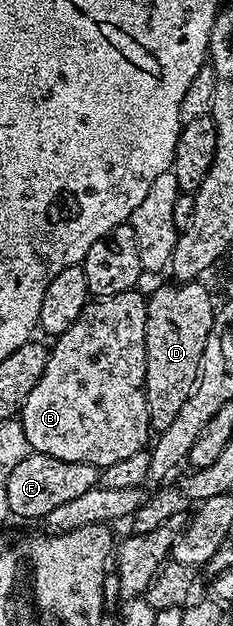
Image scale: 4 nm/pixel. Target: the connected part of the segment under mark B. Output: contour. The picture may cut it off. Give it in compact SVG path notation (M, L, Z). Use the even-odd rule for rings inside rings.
M131 290L91 299L80 318L53 341L44 374L40 374L20 413L33 451L64 462L84 462L101 470L147 447L152 436L146 401L147 297L140 293Z

